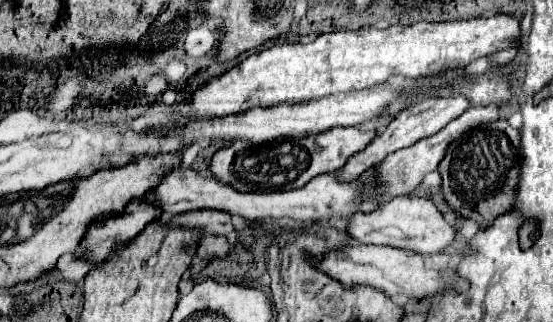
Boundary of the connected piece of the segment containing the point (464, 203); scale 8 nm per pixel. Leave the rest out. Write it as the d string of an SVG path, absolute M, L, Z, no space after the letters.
M506 119L484 123L456 141L446 149L438 171L444 179L442 191L448 205L462 217L474 219L480 227L490 225L498 215L506 213L514 201L514 189L520 169L520 131L512 129Z

